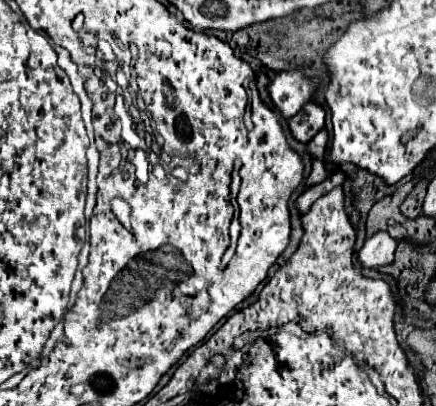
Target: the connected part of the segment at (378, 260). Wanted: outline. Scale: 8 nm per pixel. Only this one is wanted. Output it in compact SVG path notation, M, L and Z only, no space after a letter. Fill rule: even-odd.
M376 232L360 248L358 262L362 268L378 268L378 266L392 264L396 246L398 246L398 242L392 240L388 232Z

